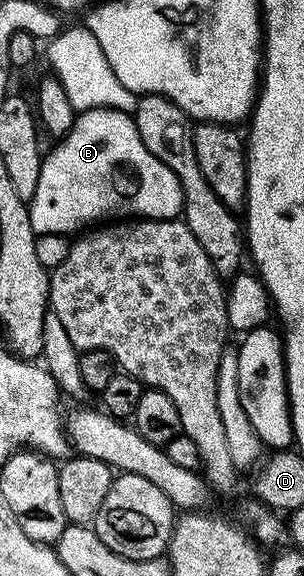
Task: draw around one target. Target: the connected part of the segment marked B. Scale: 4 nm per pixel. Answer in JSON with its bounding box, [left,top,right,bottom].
[28,108,184,234]

